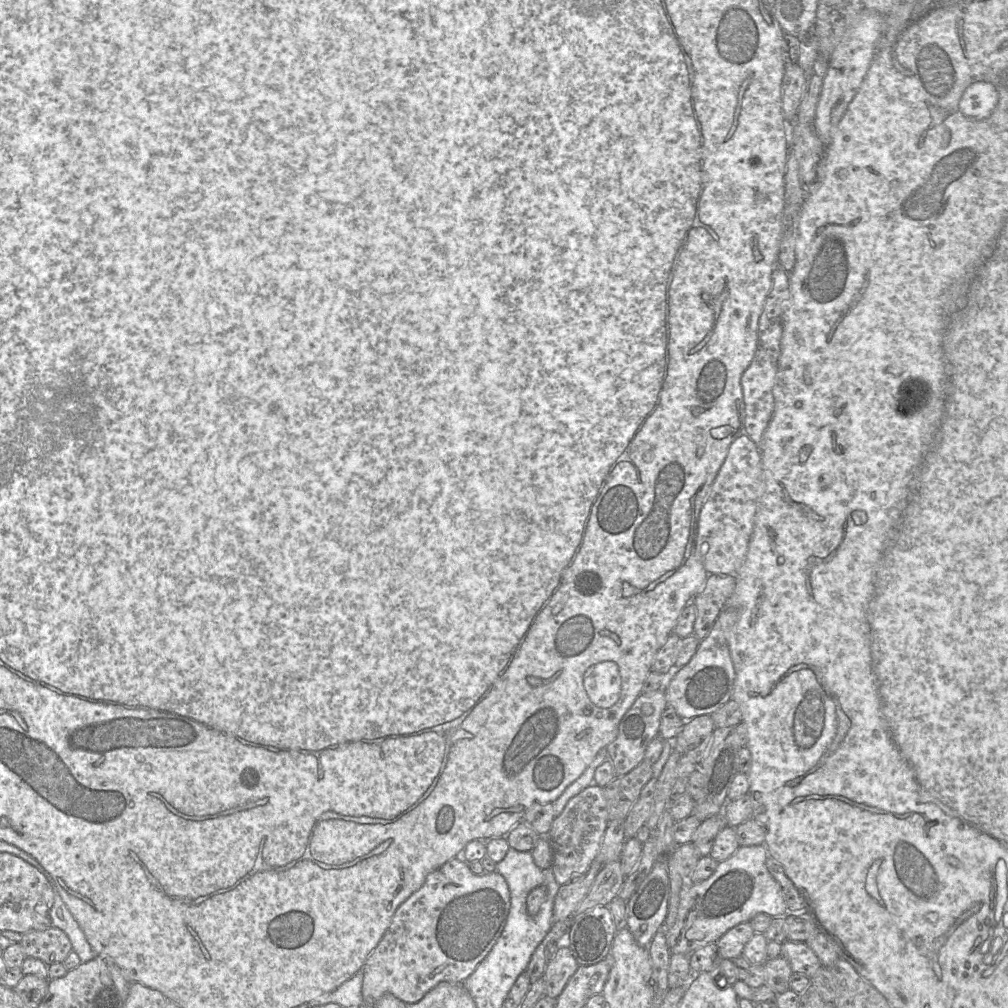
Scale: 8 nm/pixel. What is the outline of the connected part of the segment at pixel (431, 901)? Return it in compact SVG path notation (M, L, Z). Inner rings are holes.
M462 856L449 860L431 872L421 888L398 907L388 930L366 960L361 970L364 1003L375 1006L386 993L406 1003L417 1003L441 982L463 984L500 937L509 910L510 890L500 873L476 875Z

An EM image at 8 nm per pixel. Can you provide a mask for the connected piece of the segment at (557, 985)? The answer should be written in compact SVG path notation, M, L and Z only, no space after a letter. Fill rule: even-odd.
M562 943L555 957L548 962L542 977L545 982L545 995L557 999L578 967L571 950Z

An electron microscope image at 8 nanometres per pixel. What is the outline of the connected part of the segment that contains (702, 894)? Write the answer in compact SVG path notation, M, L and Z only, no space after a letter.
M765 845L739 846L736 852L719 862L714 873L706 880L686 884L680 893L678 914L673 927L665 932L666 942L672 954L690 955L695 950L716 943L722 935L734 926L751 921L760 913L771 917L786 916L788 908L781 885L767 868L768 850Z

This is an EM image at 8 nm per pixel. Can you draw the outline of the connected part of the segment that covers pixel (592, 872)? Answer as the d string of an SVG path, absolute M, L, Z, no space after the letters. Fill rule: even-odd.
M593 861L583 874L576 876L566 884L560 885L554 899L554 921L570 919L578 905L589 893L602 866L598 861Z

